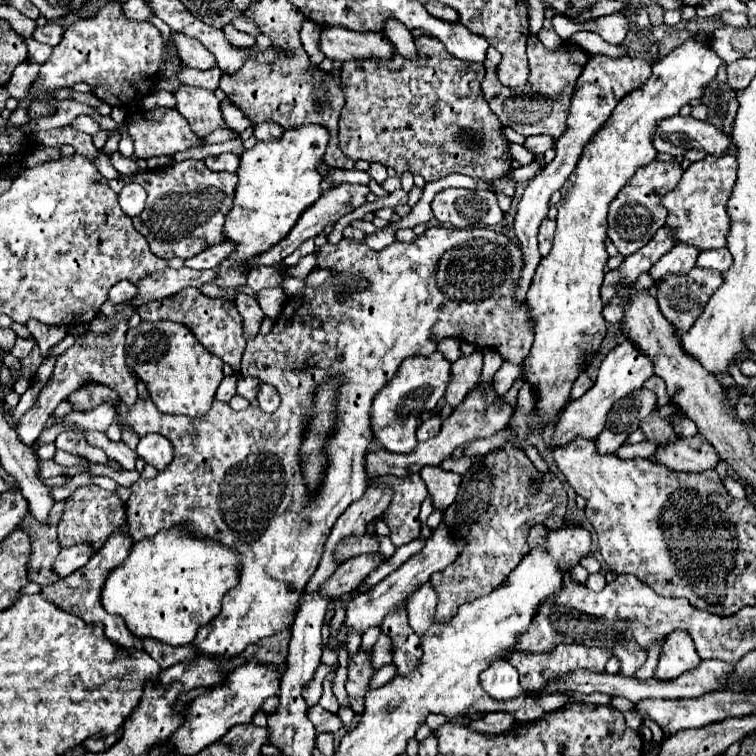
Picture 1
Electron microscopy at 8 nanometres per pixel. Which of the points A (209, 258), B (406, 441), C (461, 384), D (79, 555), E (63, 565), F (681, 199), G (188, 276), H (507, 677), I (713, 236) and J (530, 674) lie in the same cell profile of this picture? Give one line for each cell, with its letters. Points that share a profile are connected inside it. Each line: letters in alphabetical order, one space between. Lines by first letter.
A
B
C
D E
F I
G
H
J

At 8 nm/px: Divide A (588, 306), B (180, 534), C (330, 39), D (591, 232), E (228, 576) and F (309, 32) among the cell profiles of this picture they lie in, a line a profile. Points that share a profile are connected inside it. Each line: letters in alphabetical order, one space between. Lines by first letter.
A D
B E
C
F

